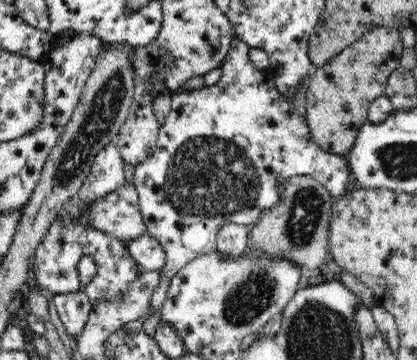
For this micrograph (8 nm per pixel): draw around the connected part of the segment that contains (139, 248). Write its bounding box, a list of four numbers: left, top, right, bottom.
[125,233,167,271]

